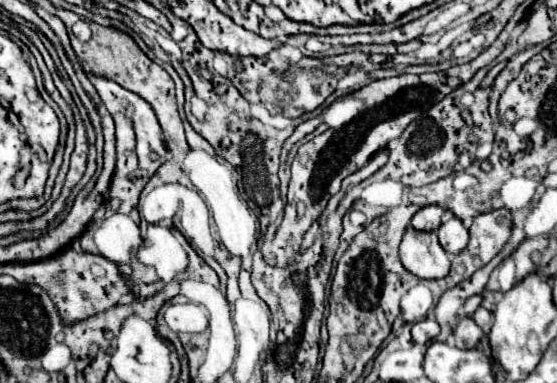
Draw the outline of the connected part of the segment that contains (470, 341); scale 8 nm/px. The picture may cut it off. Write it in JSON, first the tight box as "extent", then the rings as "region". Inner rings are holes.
{"extent":[453,318,483,348],"region":[[[461,318],[453,330],[457,348],[477,348],[483,338],[483,330],[473,322],[473,318]]]}

